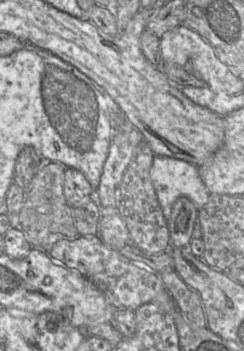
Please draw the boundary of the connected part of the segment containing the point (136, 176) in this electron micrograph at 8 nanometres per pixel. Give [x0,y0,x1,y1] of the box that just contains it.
[117,142,171,253]

